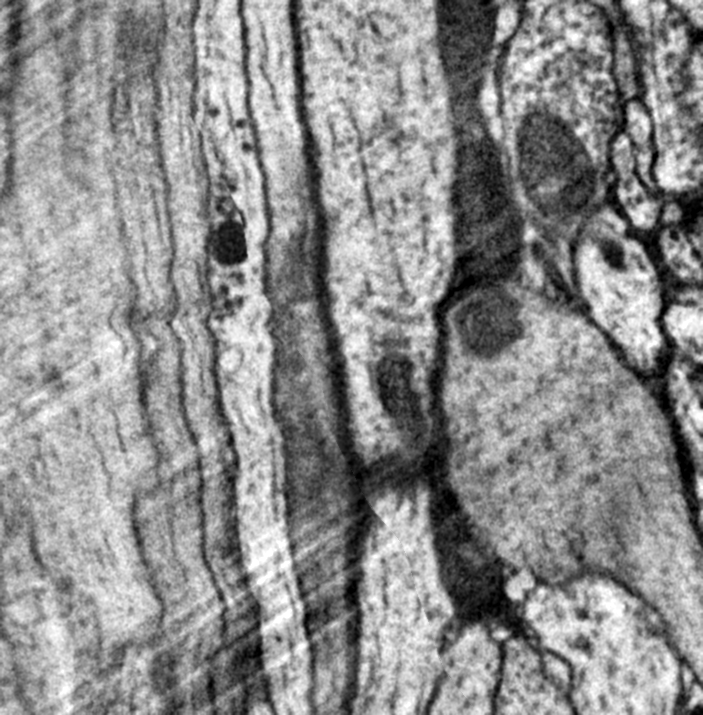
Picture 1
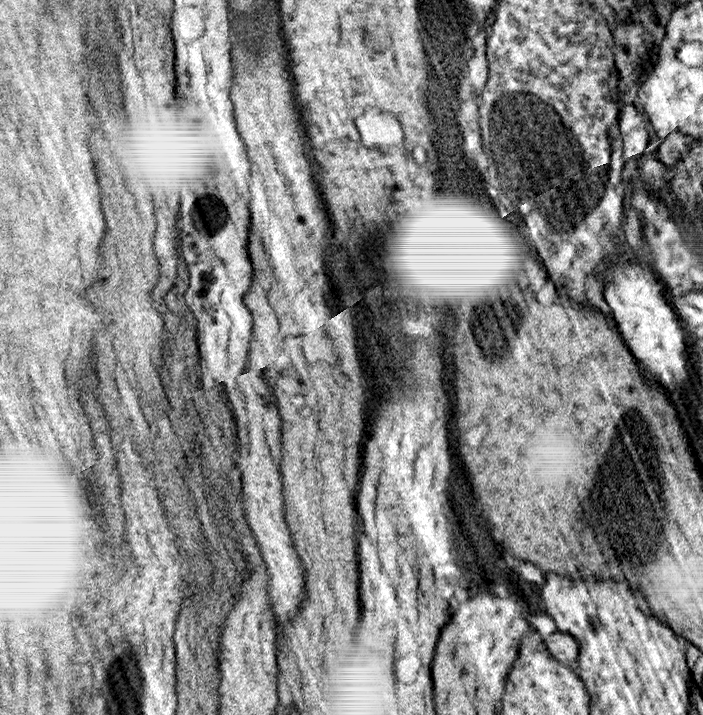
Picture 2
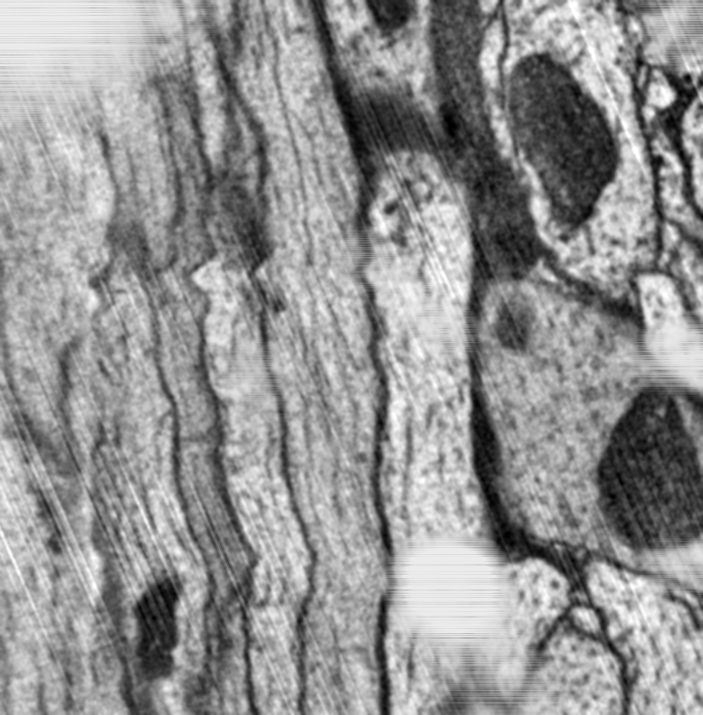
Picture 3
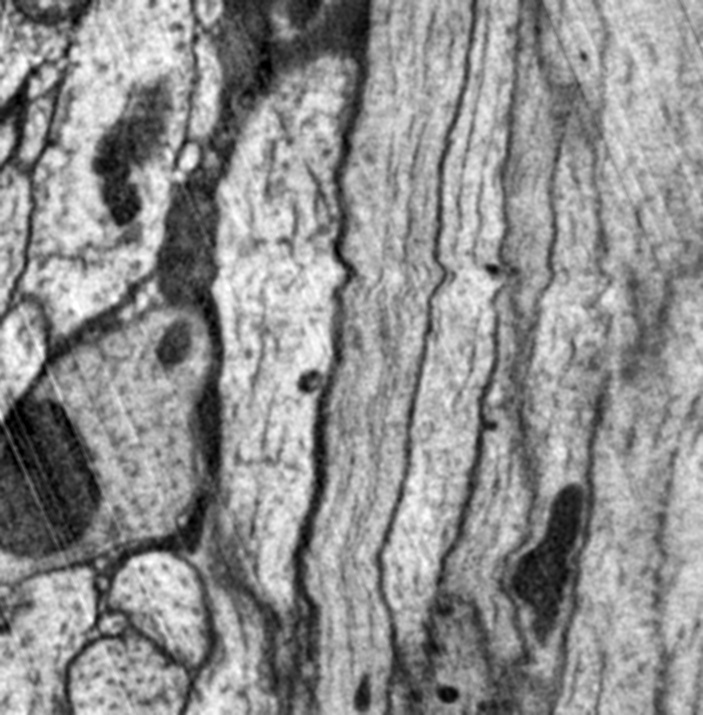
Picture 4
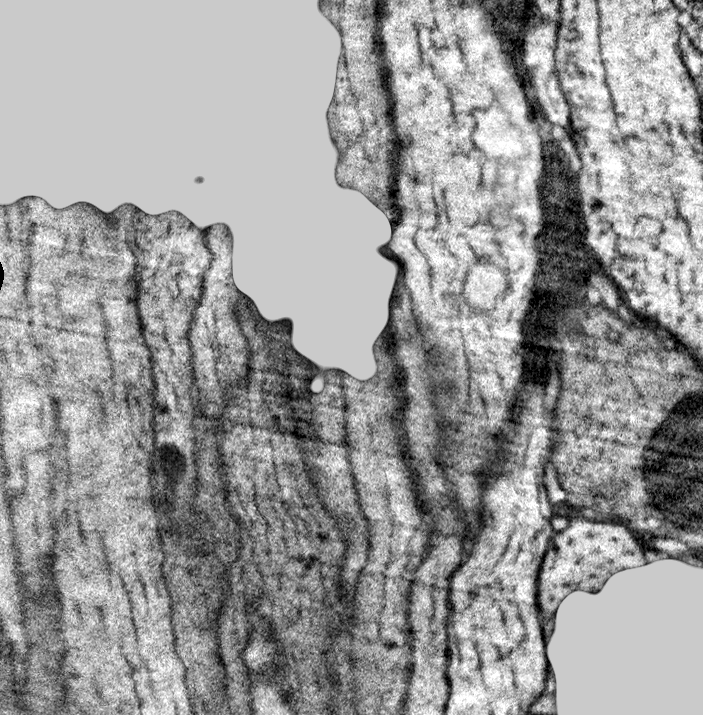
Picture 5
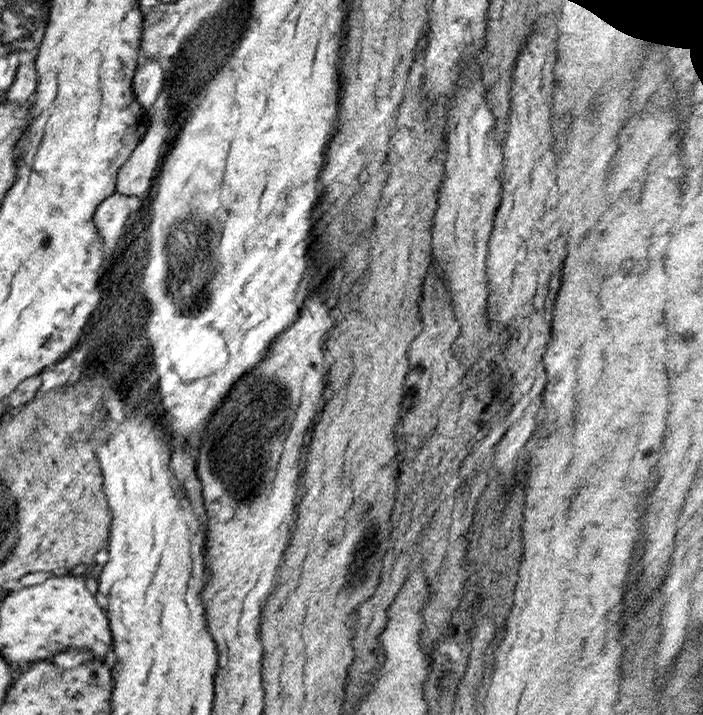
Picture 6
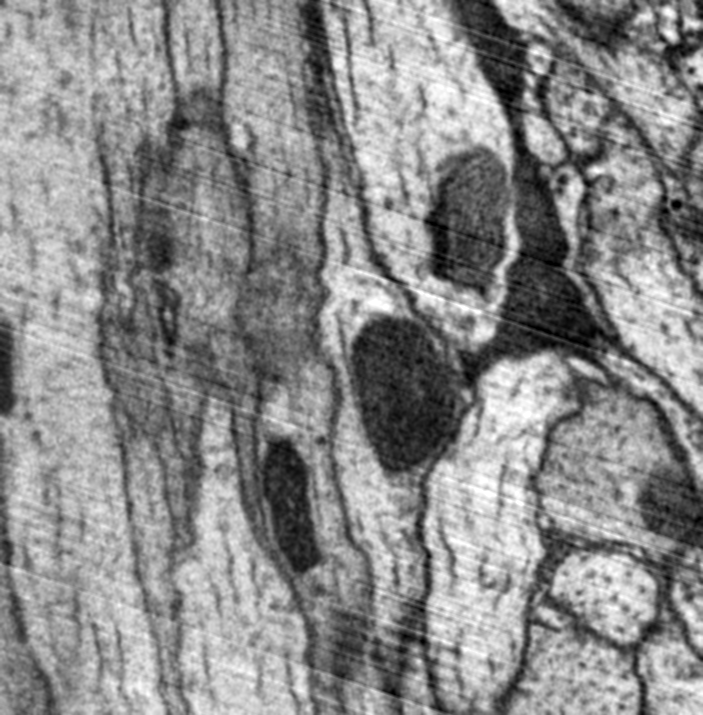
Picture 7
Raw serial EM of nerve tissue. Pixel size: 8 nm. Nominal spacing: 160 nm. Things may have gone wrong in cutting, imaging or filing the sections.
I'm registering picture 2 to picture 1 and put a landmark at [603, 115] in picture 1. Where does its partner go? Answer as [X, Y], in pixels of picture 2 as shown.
[581, 104]

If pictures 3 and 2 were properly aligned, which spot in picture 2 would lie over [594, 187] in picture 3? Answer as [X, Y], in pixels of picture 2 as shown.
[593, 217]

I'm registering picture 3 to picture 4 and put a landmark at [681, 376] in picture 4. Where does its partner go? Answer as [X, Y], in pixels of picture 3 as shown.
[21, 376]

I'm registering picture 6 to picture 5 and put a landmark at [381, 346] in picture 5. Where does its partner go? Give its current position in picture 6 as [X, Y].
[303, 423]

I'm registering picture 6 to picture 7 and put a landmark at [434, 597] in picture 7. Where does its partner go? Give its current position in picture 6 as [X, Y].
[203, 637]

